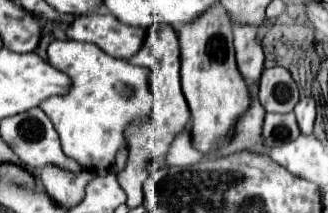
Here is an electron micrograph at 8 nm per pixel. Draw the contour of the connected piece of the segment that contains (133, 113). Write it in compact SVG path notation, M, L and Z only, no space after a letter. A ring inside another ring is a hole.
M53 41L47 55L49 63L67 73L73 81L67 95L41 103L41 109L59 133L63 153L75 159L83 169L111 169L117 153L129 145L125 137L129 125L151 117L155 97L151 93L147 69L131 65L125 59L115 59L93 43L81 41Z

